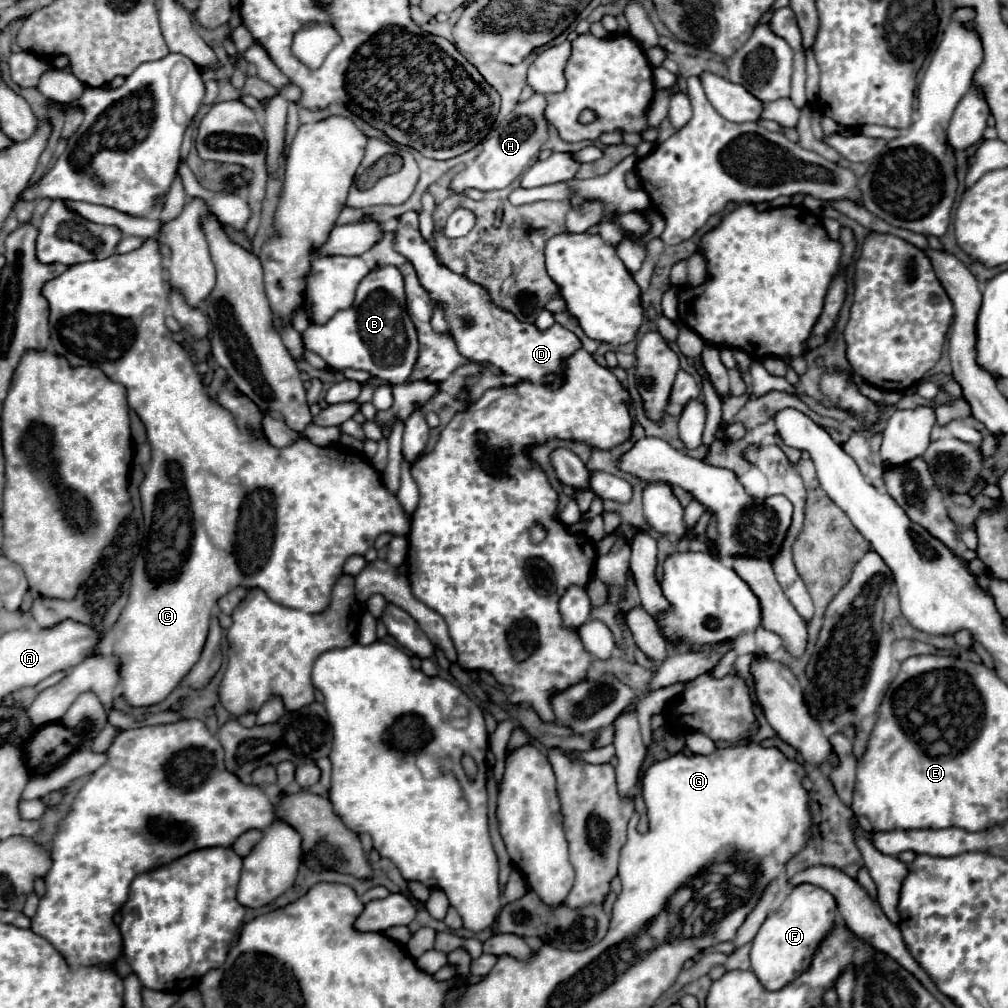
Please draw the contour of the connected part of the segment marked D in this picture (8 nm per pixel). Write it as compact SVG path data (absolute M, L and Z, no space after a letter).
M415 210L399 216L393 248L413 264L421 286L427 290L431 300L439 302L443 308L449 334L463 358L471 362L493 364L505 376L517 378L517 382L527 380L533 384L547 384L551 388L559 388L563 384L563 364L581 348L581 340L571 330L563 328L561 324L553 324L549 330L541 332L535 324L521 322L513 312L495 306L483 286L471 282L463 274L451 272L447 266L437 262L431 242L421 236Z

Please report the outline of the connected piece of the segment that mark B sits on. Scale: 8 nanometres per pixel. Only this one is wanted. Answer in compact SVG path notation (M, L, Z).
M395 266L371 270L357 286L353 306L339 310L327 324L311 324L303 332L303 342L307 350L319 354L333 370L367 370L389 384L403 384L415 366L419 344L405 308L401 272Z

